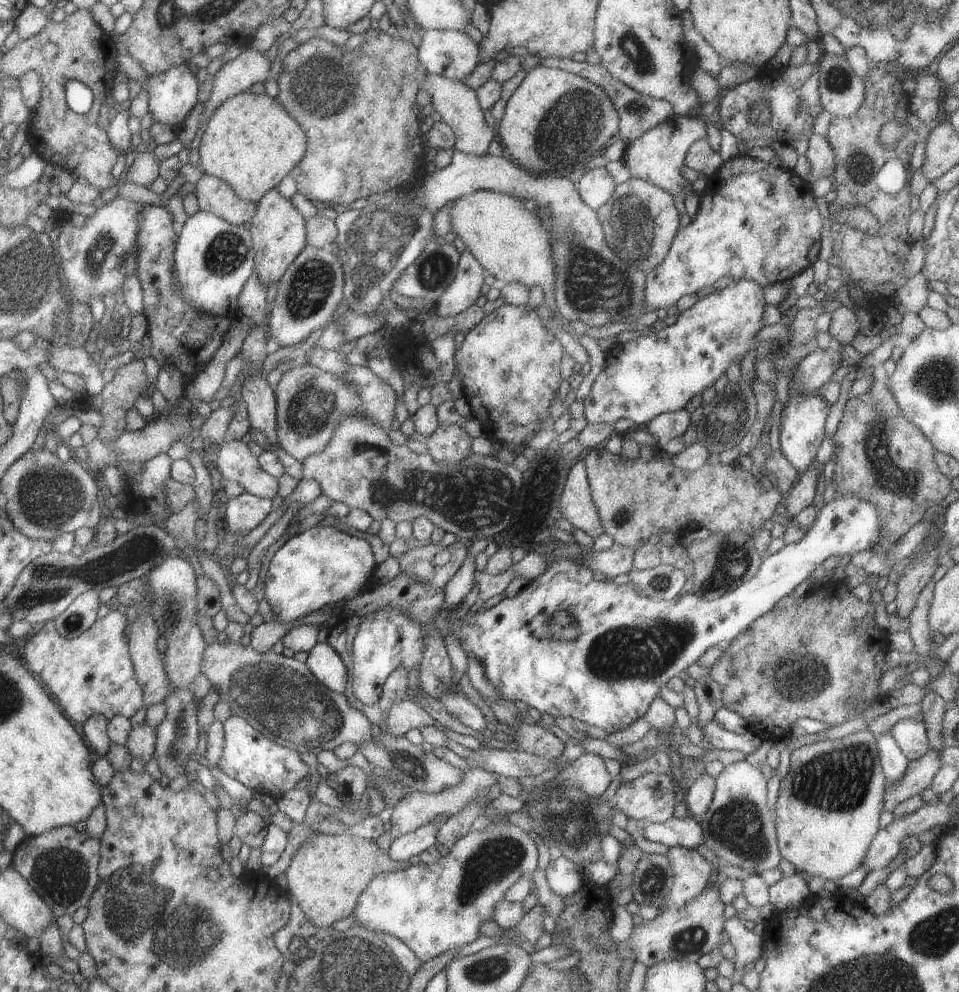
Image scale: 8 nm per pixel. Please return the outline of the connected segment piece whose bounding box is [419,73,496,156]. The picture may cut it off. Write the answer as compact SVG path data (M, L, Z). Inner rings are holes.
M427 73L419 89L425 90L431 96L433 110L441 116L441 121L451 128L454 135L454 150L473 156L488 153L489 144L496 138L495 129L485 123L483 112L471 88L462 82L451 82L442 76Z

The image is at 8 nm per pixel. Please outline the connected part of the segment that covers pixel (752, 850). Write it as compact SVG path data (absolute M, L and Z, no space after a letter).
M742 757L741 760L724 766L721 773L715 776L715 790L711 804L698 821L703 833L703 845L713 851L718 861L725 862L726 865L737 866L741 870L747 870L750 875L761 875L761 872L779 866L782 857L777 845L774 814L766 805L766 795L766 779L763 774L759 768L752 766Z

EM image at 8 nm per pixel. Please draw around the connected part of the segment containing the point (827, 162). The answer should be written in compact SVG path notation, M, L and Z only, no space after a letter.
M812 134L807 142L805 158L809 162L809 178L805 178L808 184L819 178L832 177L835 168L835 154L824 136Z

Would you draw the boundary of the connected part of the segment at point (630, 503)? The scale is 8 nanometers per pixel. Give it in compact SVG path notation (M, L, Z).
M600 447L585 456L591 500L604 534L613 538L615 545L637 548L651 535L670 532L680 538L703 527L713 534L743 532L752 536L786 497L775 484L764 483L755 470L741 470L733 464L705 464L699 470L681 470L663 448L654 453L648 461L639 457L629 460Z

